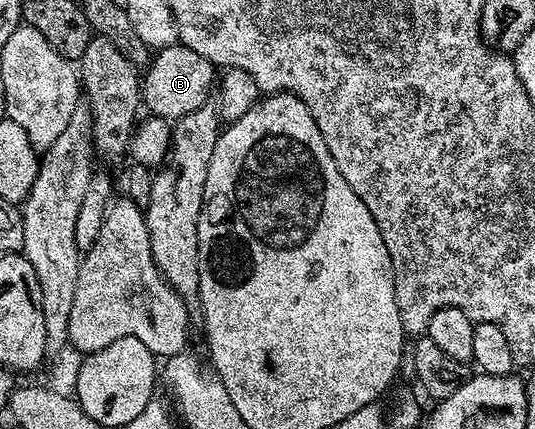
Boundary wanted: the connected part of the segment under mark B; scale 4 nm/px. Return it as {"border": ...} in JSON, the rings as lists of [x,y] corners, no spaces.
{"border":[[[182,44],[166,46],[152,57],[142,75],[141,102],[146,109],[147,106],[151,109],[150,113],[156,118],[178,120],[204,109],[216,82],[217,67],[205,56],[197,56],[197,52]]]}

